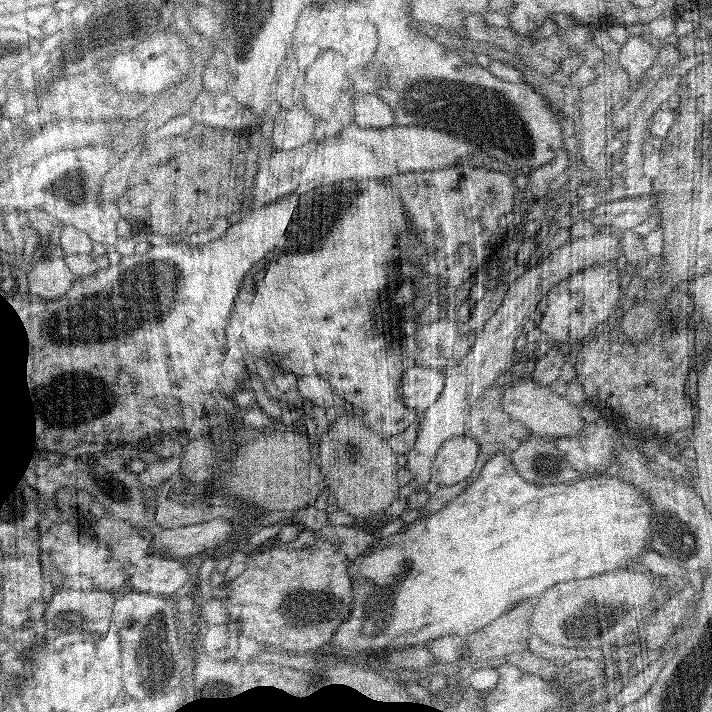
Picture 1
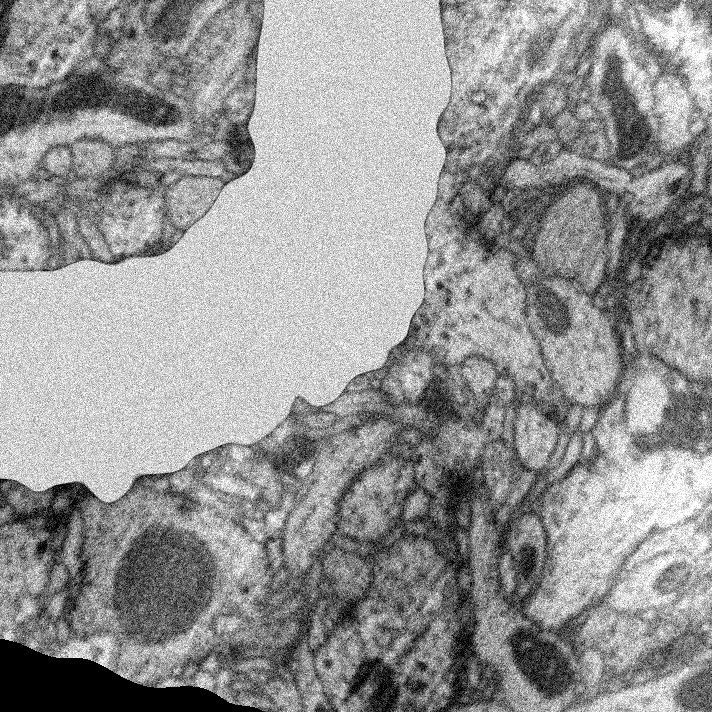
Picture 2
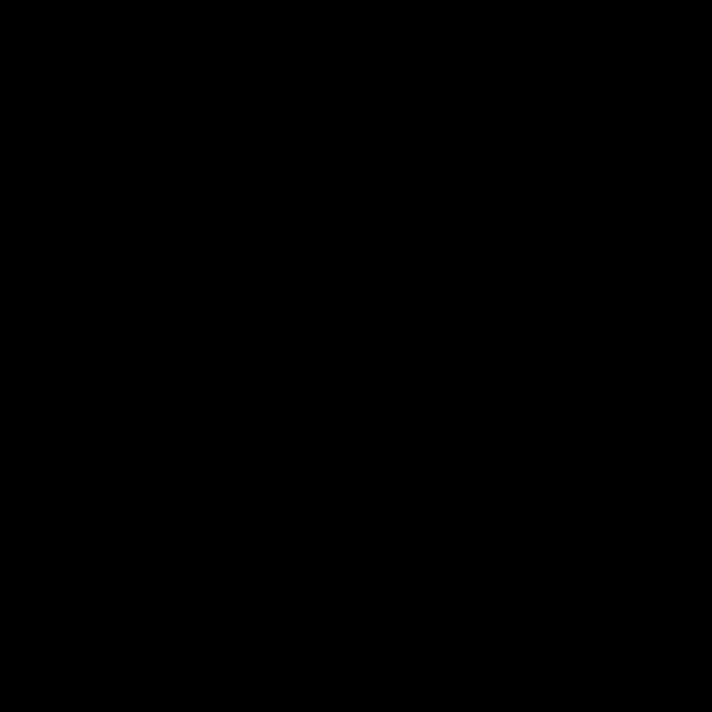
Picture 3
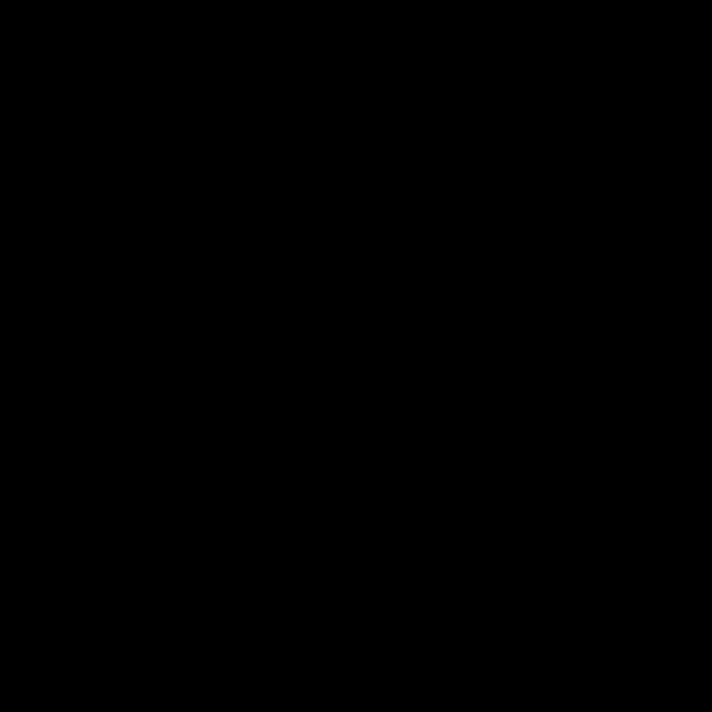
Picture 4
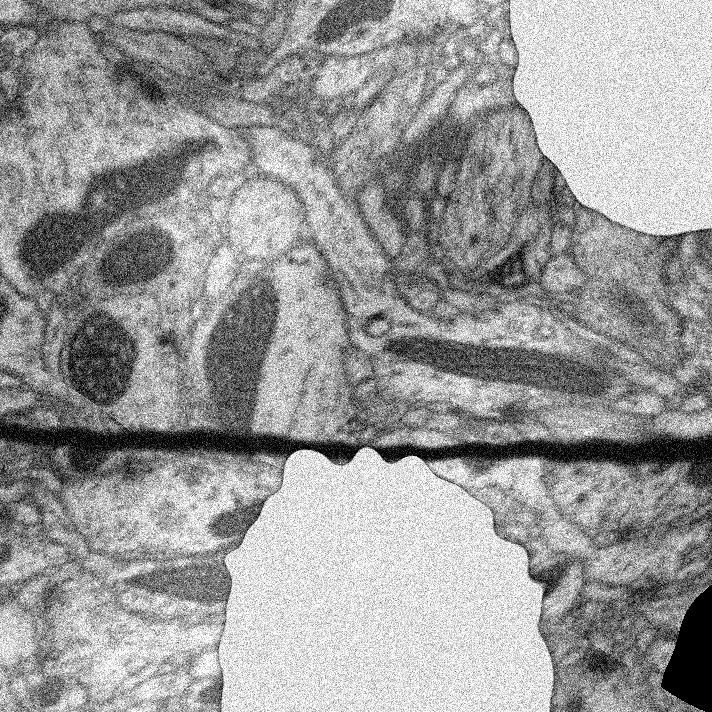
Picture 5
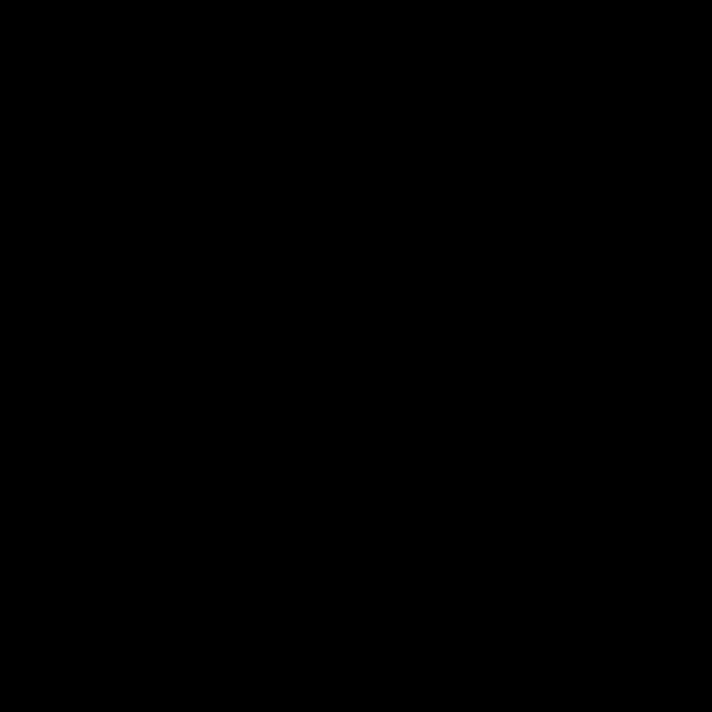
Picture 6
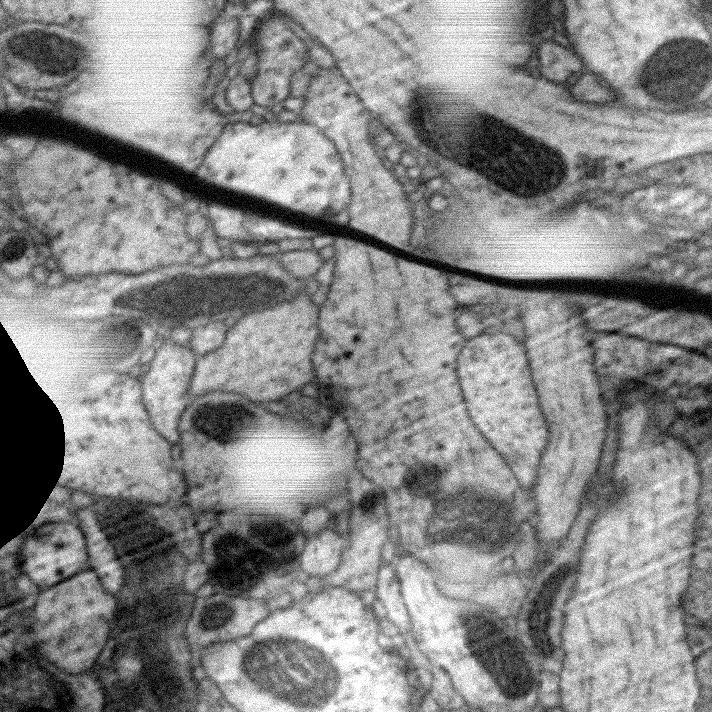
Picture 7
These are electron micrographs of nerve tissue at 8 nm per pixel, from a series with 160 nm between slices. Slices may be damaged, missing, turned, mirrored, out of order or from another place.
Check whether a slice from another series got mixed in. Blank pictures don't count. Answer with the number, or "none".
7

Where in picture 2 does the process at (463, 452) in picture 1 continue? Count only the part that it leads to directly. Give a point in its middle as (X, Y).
(535, 437)

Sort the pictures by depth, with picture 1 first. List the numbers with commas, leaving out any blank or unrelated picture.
1, 2, 5

